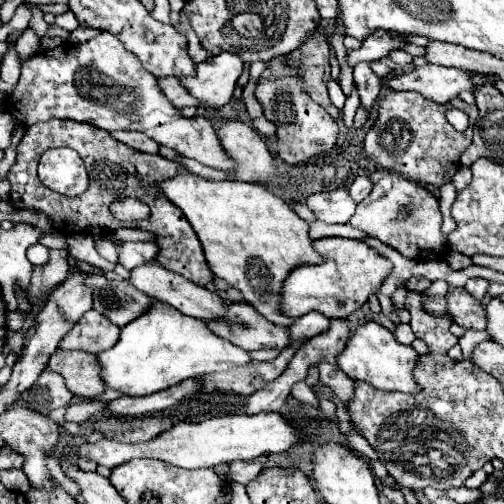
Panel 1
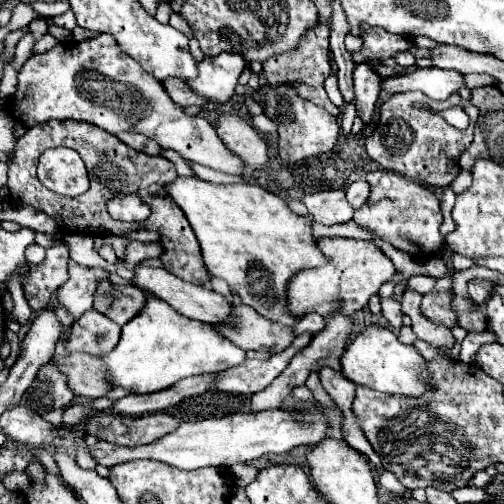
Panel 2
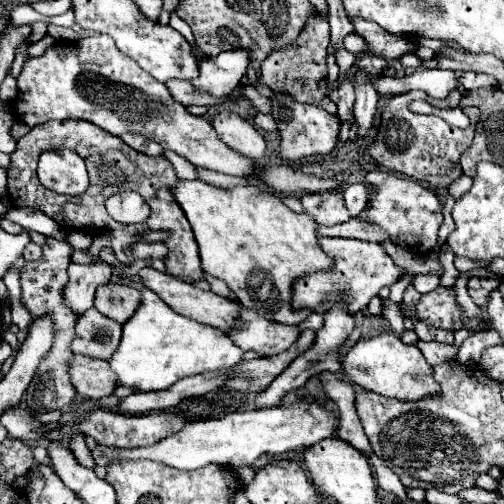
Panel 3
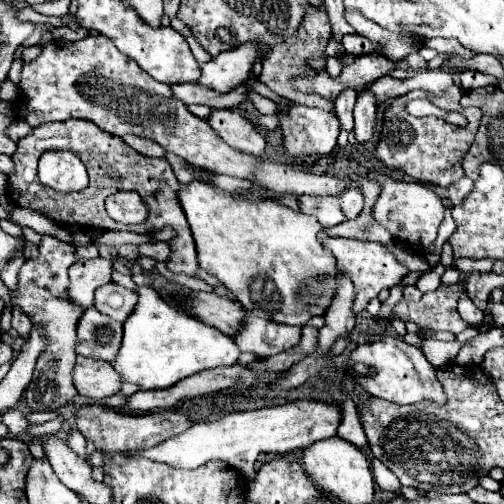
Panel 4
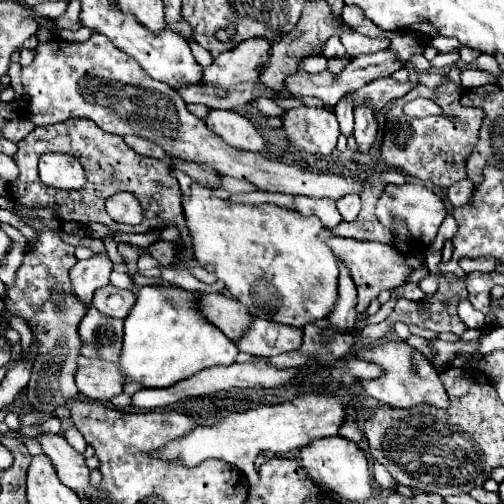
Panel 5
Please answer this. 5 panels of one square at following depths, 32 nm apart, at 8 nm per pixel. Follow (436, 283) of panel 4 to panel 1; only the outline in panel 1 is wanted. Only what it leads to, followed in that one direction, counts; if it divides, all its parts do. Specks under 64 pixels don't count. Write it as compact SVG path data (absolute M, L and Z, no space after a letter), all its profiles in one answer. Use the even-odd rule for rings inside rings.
M413 276L408 282L406 282L405 286L411 291L423 292L428 289L431 284L431 281L422 276Z

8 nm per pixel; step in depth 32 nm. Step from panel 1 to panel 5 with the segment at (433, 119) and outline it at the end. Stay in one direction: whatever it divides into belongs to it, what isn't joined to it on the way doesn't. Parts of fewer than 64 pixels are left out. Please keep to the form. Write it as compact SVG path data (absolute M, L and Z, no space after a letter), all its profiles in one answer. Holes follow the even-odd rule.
M448 80L440 84L440 88L434 88L434 90L418 84L406 96L390 104L386 112L386 130L384 130L384 142L380 148L380 156L392 168L398 168L414 178L420 178L422 182L448 188L454 182L466 178L466 160L470 158L478 142L478 130L482 126L484 112L480 108L460 104L460 92L462 92L460 84L454 84ZM434 90L438 90L438 94ZM414 98L434 100L442 108L442 114L428 116L422 120L408 118L402 112L402 106Z

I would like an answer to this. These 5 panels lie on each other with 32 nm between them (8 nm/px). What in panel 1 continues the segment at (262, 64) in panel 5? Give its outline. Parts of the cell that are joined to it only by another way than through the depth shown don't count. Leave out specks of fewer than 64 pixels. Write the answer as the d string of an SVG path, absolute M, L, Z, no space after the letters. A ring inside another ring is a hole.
M222 52L220 56L212 56L208 60L204 60L202 64L196 66L196 76L190 76L188 80L180 78L180 82L184 84L184 88L188 88L188 92L192 92L192 96L196 96L202 106L206 108L220 108L224 104L230 102L232 92L236 88L236 80L242 74L242 58L230 52Z

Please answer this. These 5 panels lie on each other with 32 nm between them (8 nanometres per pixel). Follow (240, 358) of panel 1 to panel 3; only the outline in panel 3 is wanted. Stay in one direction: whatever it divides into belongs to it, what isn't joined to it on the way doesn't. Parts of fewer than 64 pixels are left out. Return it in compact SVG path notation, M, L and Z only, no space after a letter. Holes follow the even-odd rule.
M130 282L128 285L140 290L142 298L134 316L124 324L118 350L114 352L112 360L108 360L112 370L118 374L120 384L136 386L140 392L152 392L170 388L180 378L192 374L232 368L242 360L240 348L232 344L232 340L222 330L204 326L174 312L162 298L158 298L150 288L142 284Z

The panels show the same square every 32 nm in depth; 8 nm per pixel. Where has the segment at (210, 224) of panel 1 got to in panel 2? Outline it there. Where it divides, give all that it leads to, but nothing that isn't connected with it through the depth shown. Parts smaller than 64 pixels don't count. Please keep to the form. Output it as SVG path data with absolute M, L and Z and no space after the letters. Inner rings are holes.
M176 178L176 182L168 184L166 188L168 188L168 194L174 198L174 202L186 214L200 242L206 270L212 276L226 280L232 292L242 298L242 304L254 308L258 314L262 314L264 318L272 322L294 326L302 316L290 314L286 306L286 286L290 278L302 270L318 268L328 262L326 256L318 250L316 238L312 236L312 220L308 216L294 214L280 196L270 194L268 190L256 184L220 186L220 184L204 182L200 178Z

